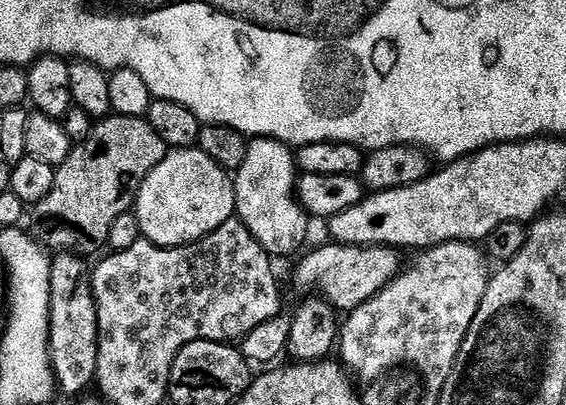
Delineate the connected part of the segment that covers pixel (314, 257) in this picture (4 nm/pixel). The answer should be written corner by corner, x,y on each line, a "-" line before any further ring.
328,245
312,251
298,264
294,284
302,292
319,292
319,295
340,312
355,310
372,296
378,295
403,269
399,251
392,246

